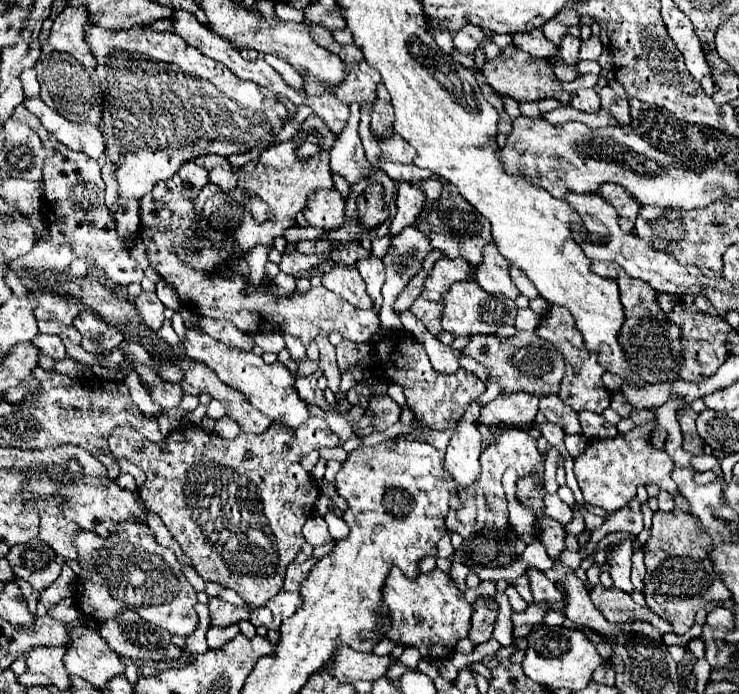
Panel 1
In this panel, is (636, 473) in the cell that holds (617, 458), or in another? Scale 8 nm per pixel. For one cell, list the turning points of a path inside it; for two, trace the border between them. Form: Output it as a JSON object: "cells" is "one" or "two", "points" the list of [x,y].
{"cells":"one","points":[[624,470]]}

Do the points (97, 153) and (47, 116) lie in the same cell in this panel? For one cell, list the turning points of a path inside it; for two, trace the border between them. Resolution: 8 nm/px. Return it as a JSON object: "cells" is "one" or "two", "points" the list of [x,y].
{"cells":"one","points":[[91,144]]}

